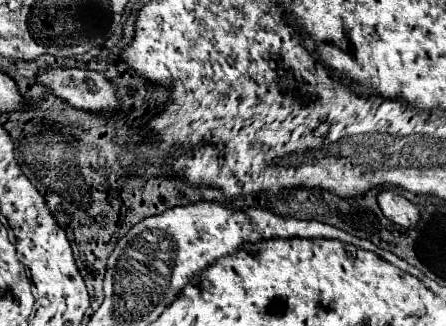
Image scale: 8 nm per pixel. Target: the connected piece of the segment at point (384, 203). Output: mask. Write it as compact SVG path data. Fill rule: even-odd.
M383 190L377 194L377 202L383 210L383 214L403 226L403 228L409 228L409 226L415 226L419 222L419 208L415 204L411 204L405 196L397 194L397 192L391 192L391 190Z

